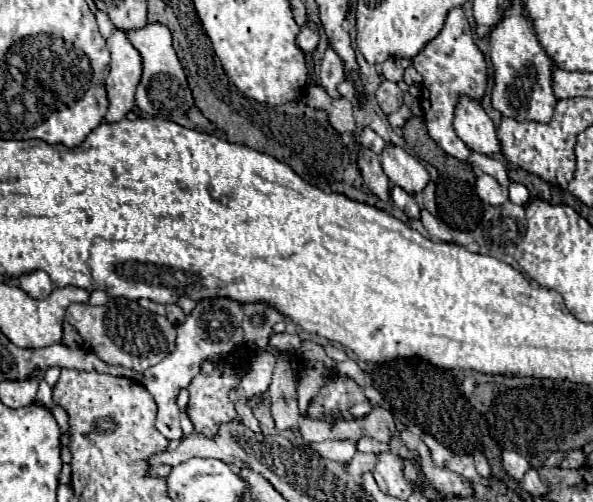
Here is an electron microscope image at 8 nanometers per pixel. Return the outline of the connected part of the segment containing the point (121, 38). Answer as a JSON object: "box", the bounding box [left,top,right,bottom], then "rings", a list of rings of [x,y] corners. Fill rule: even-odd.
{"box":[106,29,142,123],"rings":[[[116,29],[110,35],[106,45],[112,55],[110,75],[106,77],[106,89],[110,101],[106,121],[114,123],[124,119],[126,113],[134,109],[134,93],[142,77],[142,57],[128,41],[126,33],[120,29]]]}

